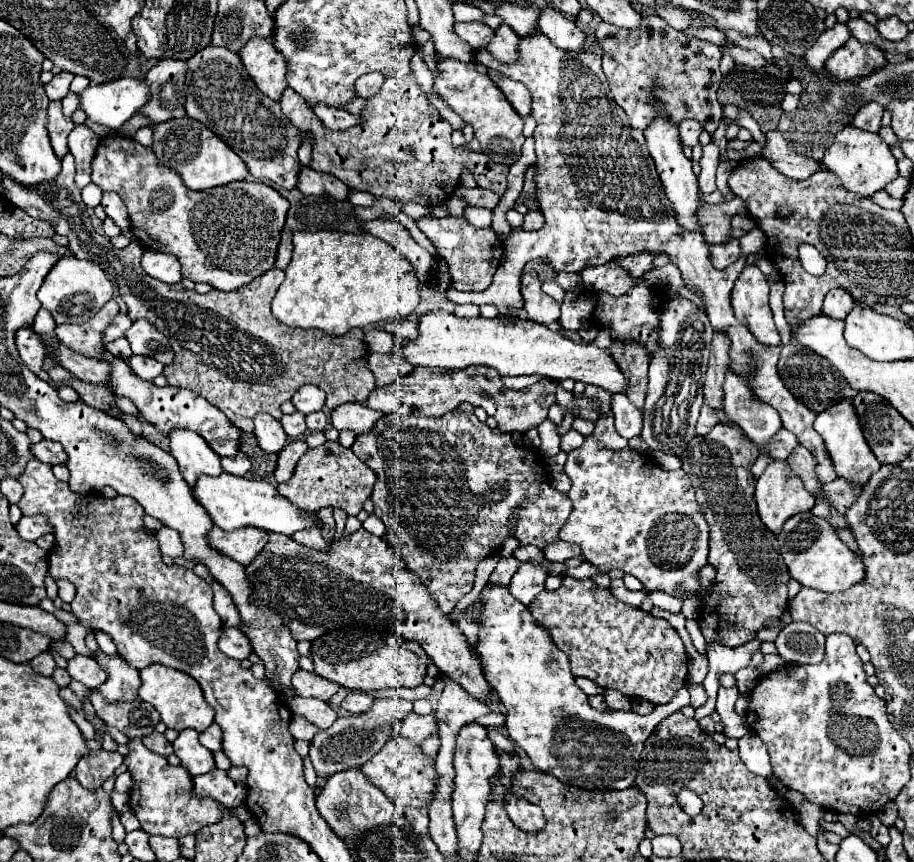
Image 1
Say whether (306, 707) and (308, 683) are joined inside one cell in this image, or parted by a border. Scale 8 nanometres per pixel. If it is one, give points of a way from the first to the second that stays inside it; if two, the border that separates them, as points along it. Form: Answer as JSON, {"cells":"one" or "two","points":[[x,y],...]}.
{"cells":"two","points":[[295,695],[303,696],[306,698],[314,697],[315,699],[325,700],[326,702],[329,702]]}

